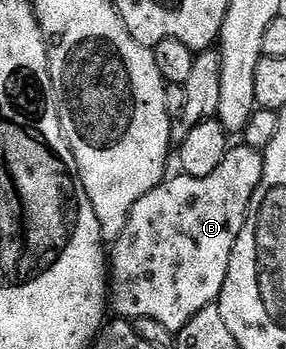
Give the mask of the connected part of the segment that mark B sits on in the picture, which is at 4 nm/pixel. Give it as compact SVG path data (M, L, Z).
M243 145L229 146L226 157L222 157L222 165L210 173L210 177L190 177L183 173L176 173L176 176L165 178L164 182L159 183L146 197L142 197L130 209L130 217L126 221L126 229L116 238L116 242L110 247L110 307L119 318L129 321L138 318L150 318L158 321L159 325L164 325L166 329L173 333L178 333L194 317L194 313L202 313L202 309L213 306L219 300L222 293L222 285L226 281L226 269L230 269L230 253L238 241L238 233L242 233L242 225L246 225L246 217L250 209L250 201L254 197L254 189L262 181L262 169L264 168L264 157L261 152L253 147Z

